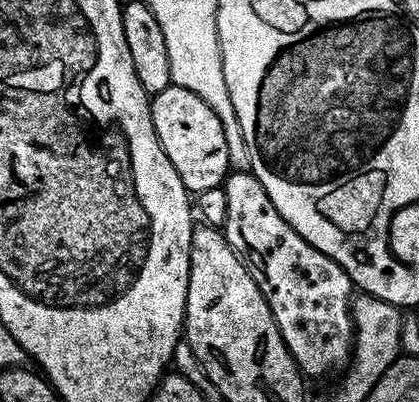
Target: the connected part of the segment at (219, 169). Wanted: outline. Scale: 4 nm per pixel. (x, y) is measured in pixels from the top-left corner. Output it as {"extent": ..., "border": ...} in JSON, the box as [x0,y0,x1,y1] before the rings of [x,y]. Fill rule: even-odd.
{"extent":[151,87,229,194],"border":[[[169,87],[154,93],[151,121],[157,138],[188,193],[198,194],[220,187],[229,175],[229,150],[225,146],[225,130],[213,110],[197,94],[184,88]]]}

